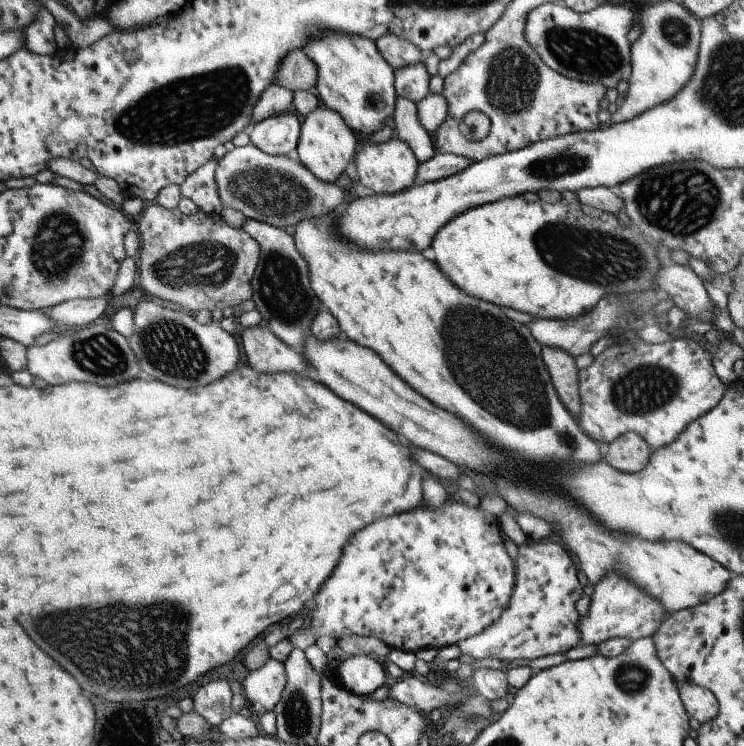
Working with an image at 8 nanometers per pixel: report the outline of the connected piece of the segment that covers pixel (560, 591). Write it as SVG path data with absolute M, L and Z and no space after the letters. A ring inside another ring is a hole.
M528 540L518 546L513 562L514 585L507 606L486 629L456 644L460 655L467 654L473 660L535 660L557 652L565 655L570 648L579 644L580 616L575 603L581 598L582 590L577 581L578 568L561 544Z

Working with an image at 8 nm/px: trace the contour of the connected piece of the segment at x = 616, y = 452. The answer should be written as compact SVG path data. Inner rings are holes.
M627 431L609 443L603 462L619 472L636 473L645 468L650 452L651 448L639 434Z

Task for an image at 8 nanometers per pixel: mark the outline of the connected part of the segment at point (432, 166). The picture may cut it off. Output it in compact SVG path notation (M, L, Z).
M437 153L419 163L414 176L415 184L436 181L447 178L456 172L466 169L471 164L470 160L465 157L455 156L451 153Z

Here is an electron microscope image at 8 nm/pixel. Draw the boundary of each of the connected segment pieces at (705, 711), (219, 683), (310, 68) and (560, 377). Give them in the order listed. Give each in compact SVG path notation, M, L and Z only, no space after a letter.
M677 684L679 698L689 716L697 722L707 723L718 713L718 704L713 693L699 685Z
M211 680L199 686L193 694L192 710L215 729L221 721L233 714L232 696L227 680Z
M295 47L279 61L273 83L293 92L313 91L315 82L315 65Z
M548 346L540 348L540 355L558 399L577 422L580 415L580 394L578 393L578 369L575 367L574 357L566 350Z

